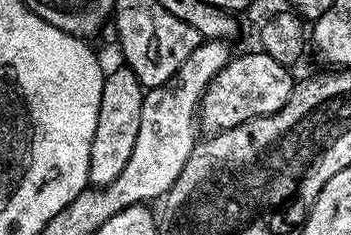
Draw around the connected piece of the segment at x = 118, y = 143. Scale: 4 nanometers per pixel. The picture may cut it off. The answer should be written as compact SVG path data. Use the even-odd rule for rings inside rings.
M121 68L107 75L102 88L102 100L98 104L98 124L94 124L94 140L90 140L90 168L88 180L93 187L109 186L122 173L122 168L130 161L130 152L134 152L134 143L138 140L138 124L142 124L142 104L145 87L141 86L138 76L127 68Z

